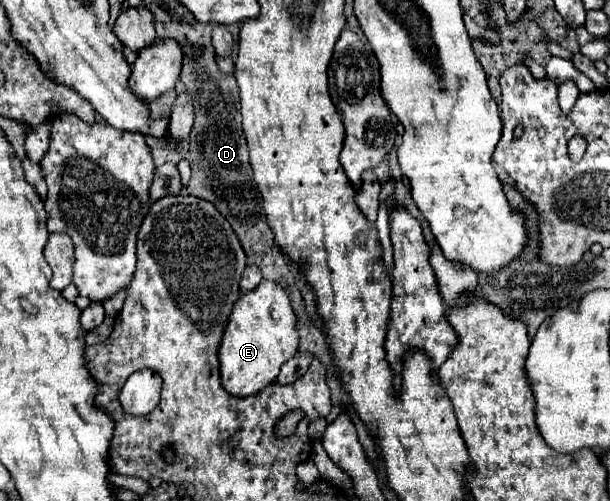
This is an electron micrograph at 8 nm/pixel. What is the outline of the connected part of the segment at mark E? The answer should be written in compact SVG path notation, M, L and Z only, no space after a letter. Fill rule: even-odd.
M263 280L257 290L243 294L241 300L237 300L233 306L219 348L223 388L233 396L247 398L261 392L269 382L273 384L281 364L297 352L299 332L295 324L297 320L289 296L279 284Z

